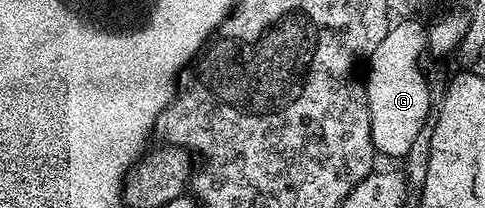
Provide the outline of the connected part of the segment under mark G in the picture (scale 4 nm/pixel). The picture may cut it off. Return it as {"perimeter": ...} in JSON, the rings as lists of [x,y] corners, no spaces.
{"perimeter":[[[401,19],[390,24],[383,43],[367,58],[369,74],[363,77],[363,84],[371,119],[371,139],[380,156],[382,153],[385,157],[404,159],[428,115],[431,85],[425,82],[425,73],[421,70],[421,47],[423,51],[427,29],[419,22]]]}

